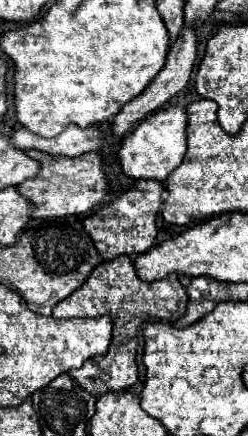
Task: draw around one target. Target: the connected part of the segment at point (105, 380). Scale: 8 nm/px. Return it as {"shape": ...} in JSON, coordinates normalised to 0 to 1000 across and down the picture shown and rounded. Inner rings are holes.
{"shape":[[[472,587],[464,596],[407,601],[383,624],[343,642],[335,661],[319,670],[294,670],[270,679],[270,688],[246,688],[214,706],[222,729],[335,729],[335,725],[448,725],[456,734],[456,780],[440,794],[440,807],[423,817],[383,817],[343,826],[327,844],[302,844],[278,853],[278,862],[351,899],[375,908],[407,908],[440,894],[480,899],[520,885],[536,885],[560,867],[552,853],[552,761],[560,752],[601,734],[665,734],[690,739],[722,725],[722,716],[754,702],[754,670],[722,647],[714,628],[690,628],[681,638],[585,647],[560,642],[544,606],[520,587]]]}

